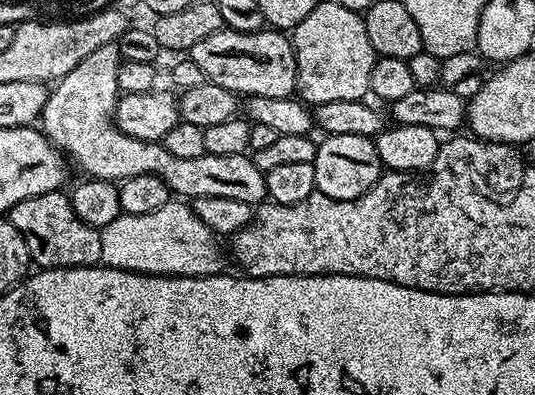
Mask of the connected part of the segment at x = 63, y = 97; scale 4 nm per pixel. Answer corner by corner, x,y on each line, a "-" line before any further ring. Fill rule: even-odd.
118,42
101,45
101,49
93,49
89,57
82,59
68,75
64,75
50,88
47,104
41,116
41,130
72,164
75,163
84,172
84,176
92,179
109,179
122,181
138,175
156,175
165,181
165,185
179,197
194,201
199,197
233,197
233,201
245,201
259,205
267,199
267,177
259,170
254,158
247,155
233,157
213,157
205,154
201,157
173,157
162,142
146,143
137,137
129,137
117,126
113,118
115,107
121,98
118,85
118,73
121,60

